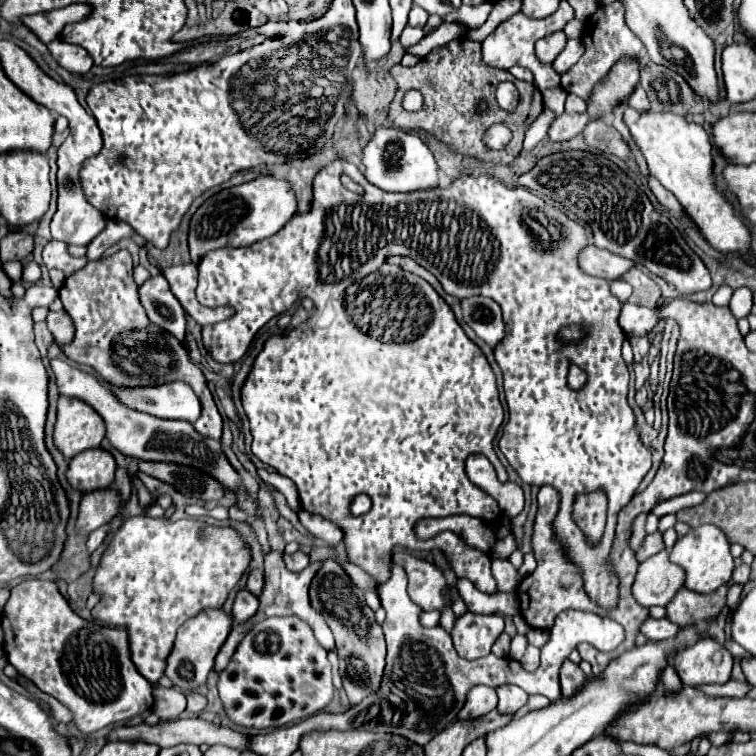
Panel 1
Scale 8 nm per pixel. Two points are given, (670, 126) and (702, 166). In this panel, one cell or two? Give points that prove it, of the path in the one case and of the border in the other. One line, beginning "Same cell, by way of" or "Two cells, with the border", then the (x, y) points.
Same cell, by way of (685, 147)

